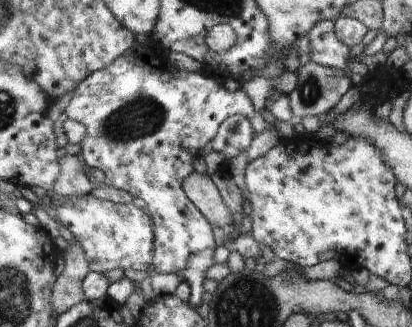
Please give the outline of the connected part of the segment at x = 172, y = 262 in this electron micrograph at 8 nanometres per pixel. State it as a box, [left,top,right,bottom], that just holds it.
[65,48,269,307]

